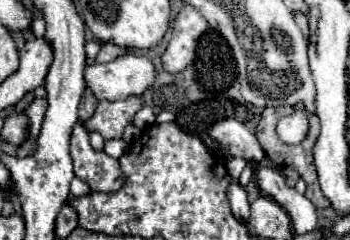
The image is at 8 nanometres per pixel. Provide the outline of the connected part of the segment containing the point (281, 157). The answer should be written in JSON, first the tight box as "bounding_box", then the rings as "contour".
{"bounding_box":[257,106,329,208],"contour":[[[289,106],[265,108],[263,114],[261,114],[261,120],[259,120],[259,126],[257,126],[257,140],[259,140],[263,152],[269,156],[271,162],[275,162],[275,164],[279,164],[279,166],[291,166],[293,170],[297,170],[297,172],[301,174],[301,178],[307,182],[307,192],[305,192],[305,196],[307,196],[315,206],[325,208],[325,206],[329,206],[329,202],[327,202],[327,198],[323,196],[323,192],[321,192],[321,188],[319,188],[319,182],[317,182],[317,170],[315,170],[315,166],[313,166],[313,146],[315,146],[317,136],[319,136],[319,120],[317,120],[317,116],[309,116],[311,128],[309,128],[309,134],[307,134],[305,142],[301,142],[301,144],[297,144],[297,146],[285,146],[285,144],[277,138],[275,126],[277,126],[277,118],[289,114],[289,110],[291,110]]]}

